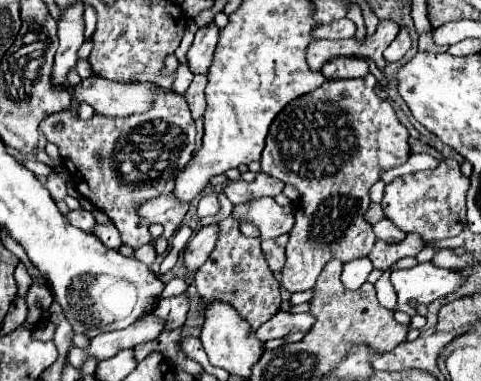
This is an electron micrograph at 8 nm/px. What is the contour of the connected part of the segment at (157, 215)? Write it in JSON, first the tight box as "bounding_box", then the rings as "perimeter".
{"bounding_box":[137,195,189,239],"perimeter":[[[167,195],[167,197],[159,197],[159,203],[151,203],[151,201],[141,203],[137,207],[137,215],[147,219],[149,223],[163,225],[165,227],[163,239],[169,239],[179,229],[187,209],[189,205],[179,203],[177,199],[173,199],[173,195]]]}

